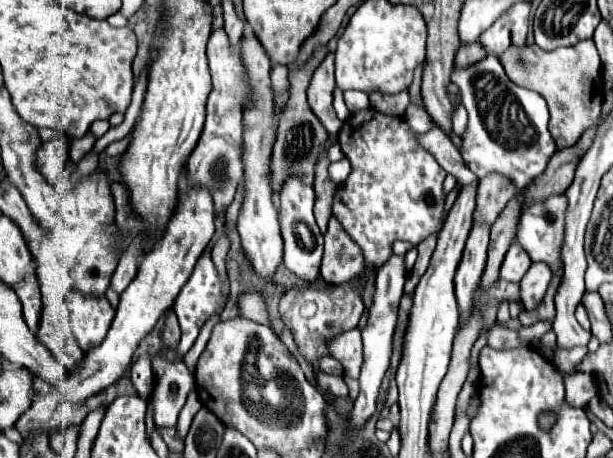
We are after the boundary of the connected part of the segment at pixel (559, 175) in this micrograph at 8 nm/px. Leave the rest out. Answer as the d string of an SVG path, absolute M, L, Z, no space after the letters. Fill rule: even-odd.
M596 128L586 130L586 134L578 140L576 146L558 150L558 154L554 154L554 158L550 158L550 162L546 166L546 174L542 174L542 178L538 178L538 182L534 182L534 190L530 190L530 198L548 198L550 194L566 192L566 188L570 186L570 182L574 178L574 170L576 170L580 158L586 154L586 150L592 144L594 130Z

